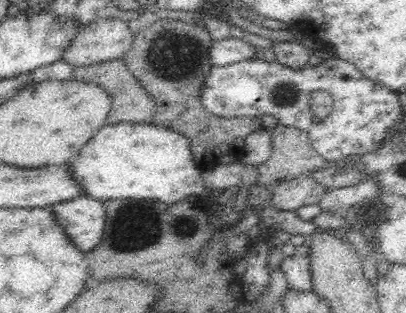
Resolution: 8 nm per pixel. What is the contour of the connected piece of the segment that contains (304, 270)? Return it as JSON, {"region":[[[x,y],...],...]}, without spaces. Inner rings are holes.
{"region":[[[306,243],[297,246],[294,254],[281,260],[280,271],[294,290],[312,291],[309,252]]]}

